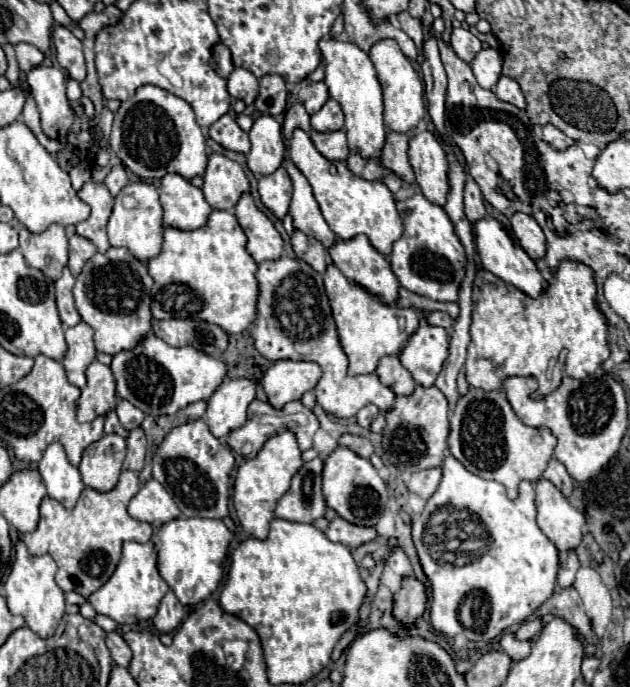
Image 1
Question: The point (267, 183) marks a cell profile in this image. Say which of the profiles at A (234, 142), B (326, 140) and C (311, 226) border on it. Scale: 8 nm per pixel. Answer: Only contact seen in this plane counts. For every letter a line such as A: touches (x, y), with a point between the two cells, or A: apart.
A: apart
B: apart
C: touches (292, 186)

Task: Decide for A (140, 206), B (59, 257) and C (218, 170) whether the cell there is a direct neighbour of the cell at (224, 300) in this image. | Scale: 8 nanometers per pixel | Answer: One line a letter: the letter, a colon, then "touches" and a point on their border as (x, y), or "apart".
A: touches (161, 248)
B: apart
C: touches (223, 209)

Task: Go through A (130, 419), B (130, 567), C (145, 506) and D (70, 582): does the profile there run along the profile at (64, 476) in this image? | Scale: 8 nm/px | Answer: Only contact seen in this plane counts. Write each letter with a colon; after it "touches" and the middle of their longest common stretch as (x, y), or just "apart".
A: apart
B: apart
C: apart
D: touches (63, 505)

